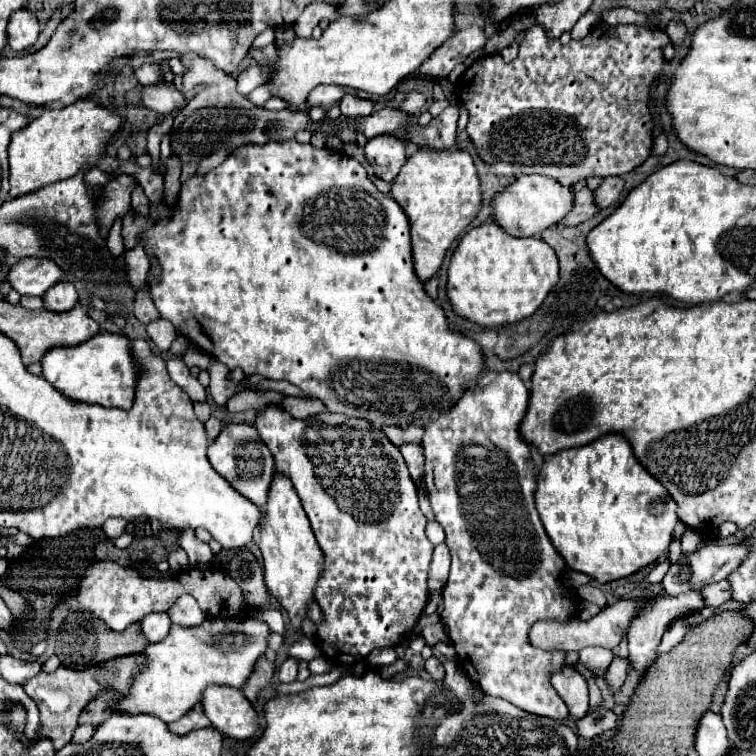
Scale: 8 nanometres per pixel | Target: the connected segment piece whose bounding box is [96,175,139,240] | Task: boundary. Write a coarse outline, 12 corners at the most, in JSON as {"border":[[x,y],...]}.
{"border":[[119,175],[97,204],[96,221],[105,240],[113,221],[131,209],[139,183]]}

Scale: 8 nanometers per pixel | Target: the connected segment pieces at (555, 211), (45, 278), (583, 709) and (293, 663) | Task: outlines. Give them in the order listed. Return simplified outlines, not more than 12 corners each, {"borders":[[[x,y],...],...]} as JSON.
{"borders":[[[523,175],[493,197],[493,219],[513,237],[557,225],[573,193]],[[25,257],[7,281],[19,295],[41,297],[61,279],[49,259]],[[565,665],[551,685],[569,709],[567,721],[589,711],[587,681]],[[287,659],[279,669],[281,683],[297,679],[297,659]]]}

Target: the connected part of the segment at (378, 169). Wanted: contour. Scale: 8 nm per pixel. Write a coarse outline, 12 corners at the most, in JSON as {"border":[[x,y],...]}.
{"border":[[373,137],[365,157],[375,177],[391,183],[407,161],[405,143]]}

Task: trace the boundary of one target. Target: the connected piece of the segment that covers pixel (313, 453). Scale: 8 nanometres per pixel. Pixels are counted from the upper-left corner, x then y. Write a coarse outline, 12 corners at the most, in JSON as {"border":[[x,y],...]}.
{"border":[[365,419],[255,427],[325,555],[319,651],[365,659],[423,613],[433,543]]}

